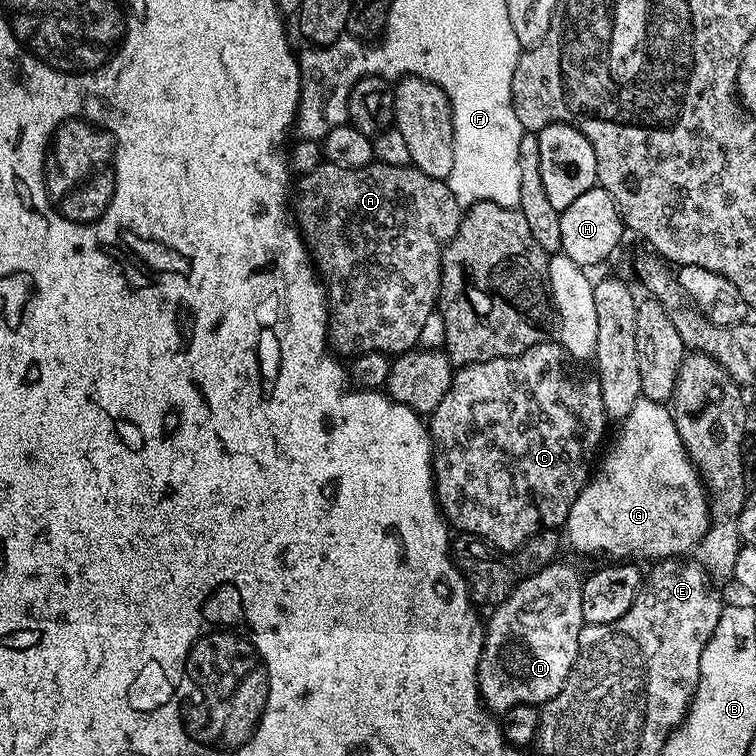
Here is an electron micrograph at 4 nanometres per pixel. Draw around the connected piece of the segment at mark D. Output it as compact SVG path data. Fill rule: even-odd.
M557 562L549 564L548 567L543 568L538 574L533 576L525 576L523 580L517 584L514 589L502 603L495 605L491 609L492 617L487 617L486 627L484 630L484 649L482 650L482 658L478 666L478 686L480 687L480 698L485 705L493 713L502 714L506 710L510 710L519 704L535 704L543 706L550 698L554 698L562 690L562 686L566 682L566 678L572 672L572 667L576 661L578 654L578 634L584 628L585 622L582 618L582 590L580 589L582 583L581 573L576 573L574 569L568 564Z

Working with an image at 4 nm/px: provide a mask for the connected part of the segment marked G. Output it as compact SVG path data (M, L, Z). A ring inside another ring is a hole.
M641 399L634 402L634 410L630 410L630 414L619 425L620 433L616 436L616 448L612 448L608 452L608 457L600 464L600 469L591 473L590 479L585 484L584 489L578 494L578 498L574 498L574 506L570 506L570 514L566 521L566 529L568 528L568 536L566 532L566 540L572 543L572 548L576 552L585 552L588 556L600 556L605 552L608 558L616 562L624 562L631 558L633 561L648 560L647 562L659 562L661 560L670 560L673 558L683 557L685 554L699 545L700 540L706 534L708 529L708 521L710 519L710 497L705 489L703 479L696 467L693 466L692 460L686 454L682 438L678 434L676 424L672 420L672 413L663 403L655 400Z

